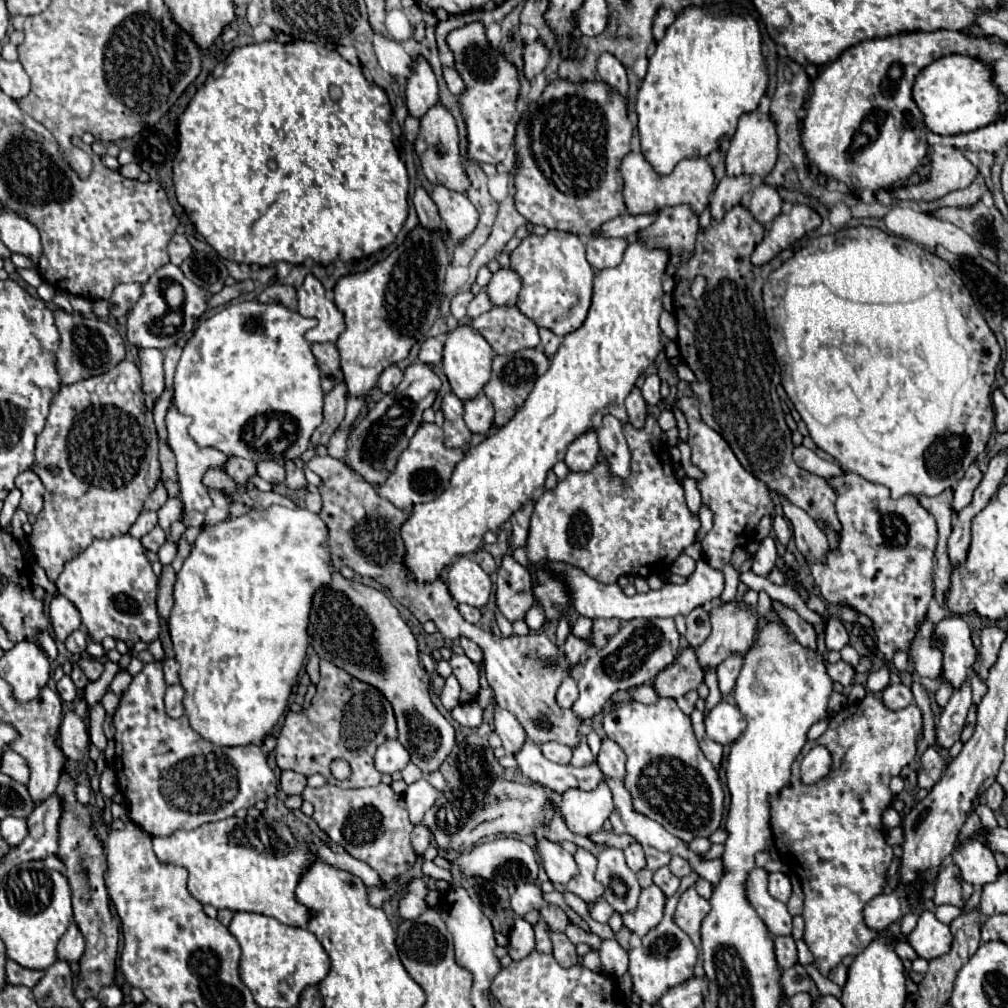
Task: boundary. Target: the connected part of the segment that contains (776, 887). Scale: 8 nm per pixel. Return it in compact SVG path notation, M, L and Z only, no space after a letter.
M775 872L775 874L769 874L769 894L781 902L787 902L789 896L791 896L791 882L785 874L781 872Z

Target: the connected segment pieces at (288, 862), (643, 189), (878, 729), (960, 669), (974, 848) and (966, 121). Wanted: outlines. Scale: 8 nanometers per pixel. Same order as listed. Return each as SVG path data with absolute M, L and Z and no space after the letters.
M233 816L189 832L175 832L169 838L155 838L153 850L159 862L183 866L189 872L187 890L201 904L211 904L217 910L259 912L287 926L305 926L309 922L309 912L293 898L293 890L315 856L283 822L263 816L245 820Z
M629 152L623 158L621 174L625 180L623 196L625 196L625 206L629 214L649 214L653 210L663 210L665 206L677 206L685 202L691 204L695 214L701 214L709 204L709 196L715 184L715 176L707 158L685 158L675 166L671 174L661 176L653 170L653 166L645 160L641 152Z
M867 692L867 696L851 706L845 706L831 718L829 728L815 744L825 746L831 752L833 764L829 776L821 778L813 786L799 786L791 780L791 786L771 798L771 828L775 836L775 848L783 864L799 878L805 892L805 936L809 950L815 956L815 966L823 976L837 966L847 954L861 954L865 946L879 932L871 930L863 920L865 904L879 896L887 884L887 868L893 860L893 850L885 840L885 826L881 814L889 808L893 794L889 780L901 772L903 766L915 760L917 734L921 732L921 710L911 704L903 710L889 710L879 698Z
M959 616L945 618L937 624L941 636L945 638L945 662L943 662L943 680L949 680L955 688L965 682L965 678L973 678L973 658L977 658L977 650L971 642L971 628Z
M969 842L969 846L957 846L953 850L953 862L961 870L961 878L973 886L985 886L995 882L999 868L993 852L981 842Z
M959 54L939 58L923 68L913 84L913 100L925 116L927 130L941 136L983 128L997 120L1001 106L1001 96L991 82L989 66L981 60Z

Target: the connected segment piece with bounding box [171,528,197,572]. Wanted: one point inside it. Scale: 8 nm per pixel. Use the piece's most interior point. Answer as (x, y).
(185, 542)

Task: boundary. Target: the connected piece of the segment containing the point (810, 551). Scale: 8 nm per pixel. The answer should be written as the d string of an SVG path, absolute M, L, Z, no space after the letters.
M781 498L781 506L783 506L785 518L793 526L793 536L795 536L797 548L807 558L807 562L809 562L809 558L825 558L825 550L829 550L827 536L815 524L815 520L805 510L801 510L799 506L791 504L785 498Z

